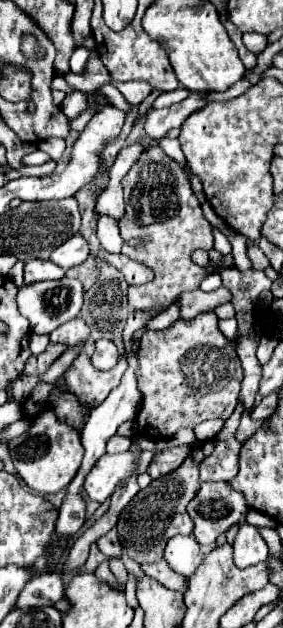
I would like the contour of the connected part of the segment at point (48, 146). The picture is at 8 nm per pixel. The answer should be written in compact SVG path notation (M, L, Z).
M47 138L47 140L39 142L37 148L43 150L43 152L47 152L53 160L59 160L61 154L63 154L63 150L65 150L65 140L63 138Z

